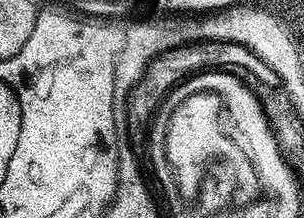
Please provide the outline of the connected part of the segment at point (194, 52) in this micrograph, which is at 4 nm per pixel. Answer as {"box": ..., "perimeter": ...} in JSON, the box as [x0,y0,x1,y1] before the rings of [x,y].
{"box":[126,42,280,147],"perimeter":[[[188,42],[172,50],[158,54],[145,68],[141,80],[129,92],[127,97],[127,129],[126,137],[131,137],[135,146],[146,147],[149,142],[149,131],[153,125],[155,109],[168,101],[169,95],[187,79],[204,72],[215,72],[218,66],[231,66],[232,70],[243,70],[243,74],[251,74],[255,82],[271,82],[278,87],[280,80],[273,68],[265,65],[249,48],[232,42]]]}

